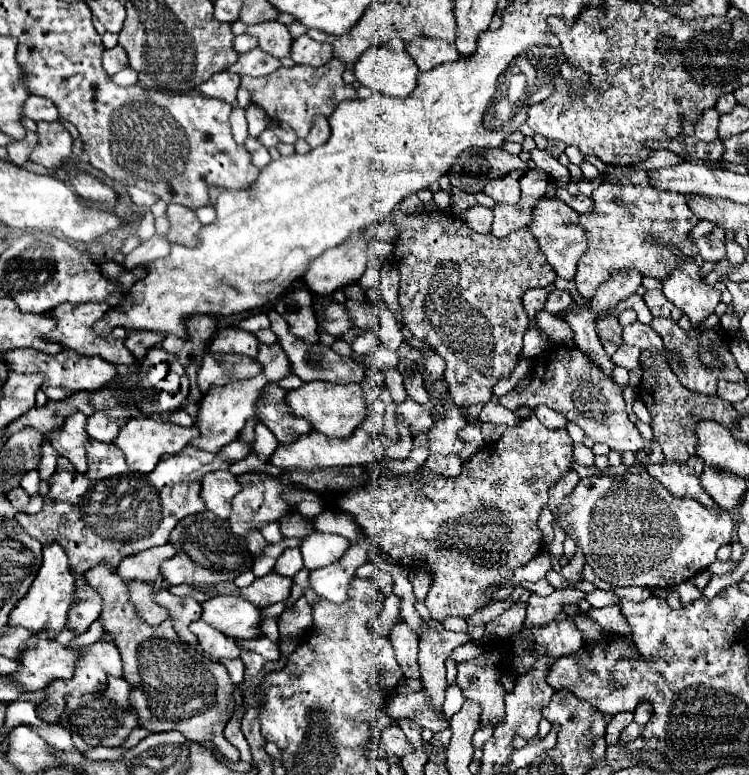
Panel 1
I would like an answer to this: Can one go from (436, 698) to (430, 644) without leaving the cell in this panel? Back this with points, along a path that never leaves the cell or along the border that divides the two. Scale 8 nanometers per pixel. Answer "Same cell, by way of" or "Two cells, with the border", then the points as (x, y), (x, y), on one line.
Same cell, by way of (427, 656)

